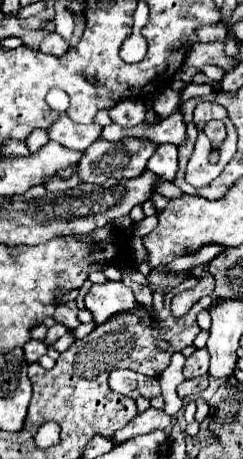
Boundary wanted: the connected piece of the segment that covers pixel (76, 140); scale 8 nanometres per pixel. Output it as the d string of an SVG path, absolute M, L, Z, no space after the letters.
M61 115L47 130L50 140L57 141L70 149L87 149L99 139L101 125L79 125L67 115Z

